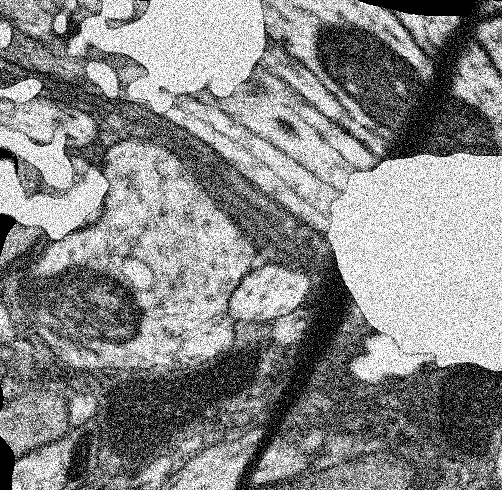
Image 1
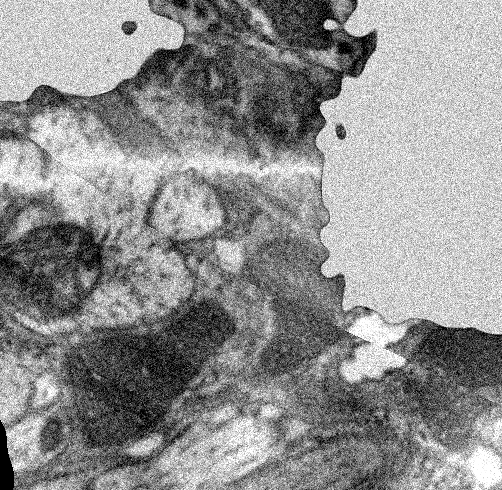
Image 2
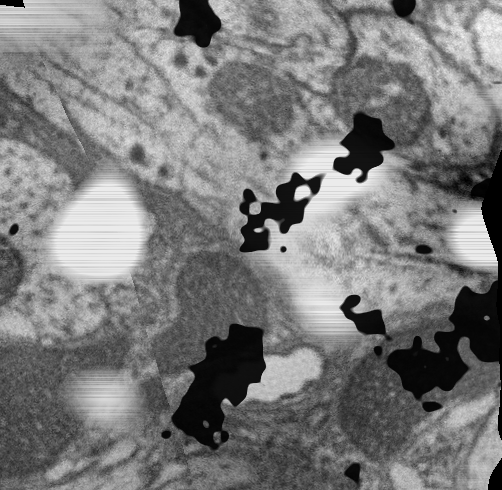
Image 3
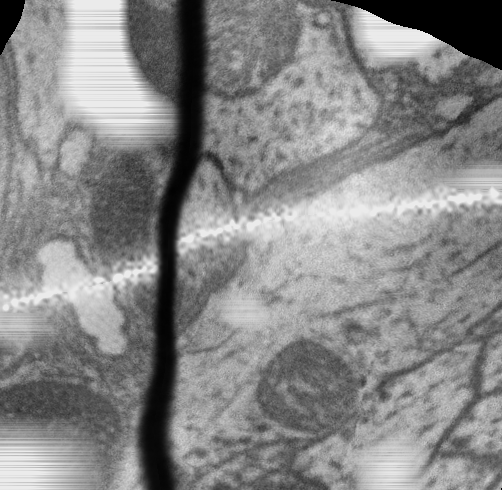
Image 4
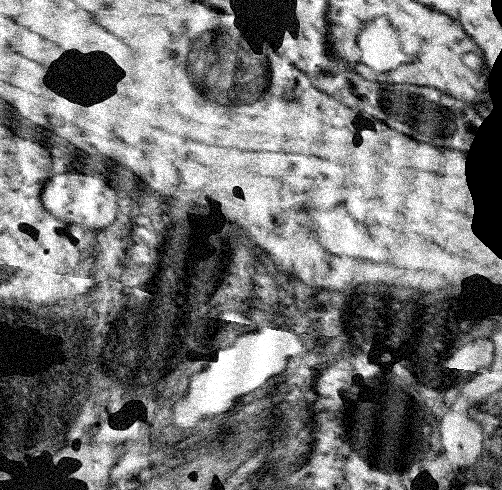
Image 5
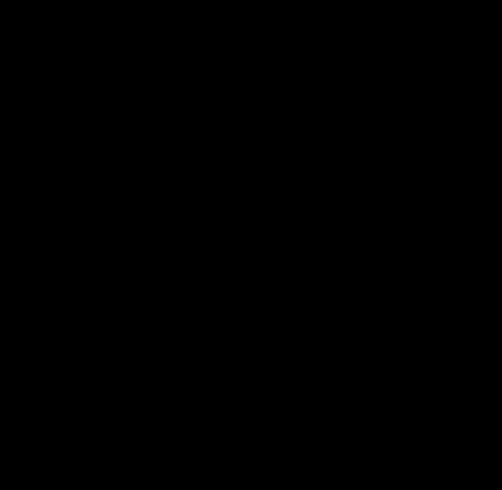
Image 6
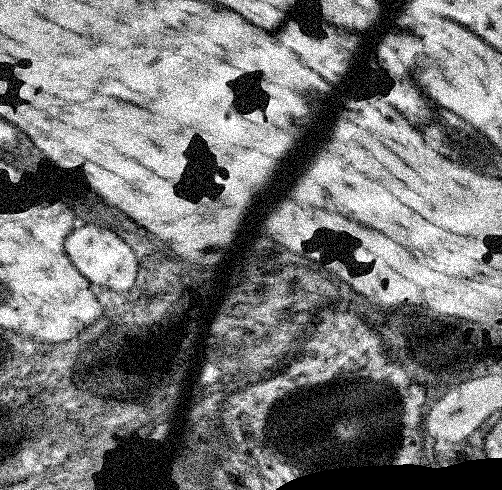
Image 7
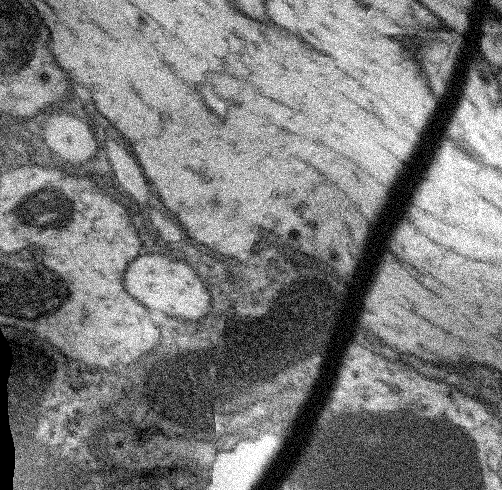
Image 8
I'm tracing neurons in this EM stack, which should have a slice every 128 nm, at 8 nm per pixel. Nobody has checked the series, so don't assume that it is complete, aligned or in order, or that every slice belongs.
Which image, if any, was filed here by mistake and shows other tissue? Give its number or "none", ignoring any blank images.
none

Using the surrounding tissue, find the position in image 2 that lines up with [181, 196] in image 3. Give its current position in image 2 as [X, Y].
[233, 186]

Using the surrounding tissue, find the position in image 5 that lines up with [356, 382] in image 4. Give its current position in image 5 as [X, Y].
[209, 24]

